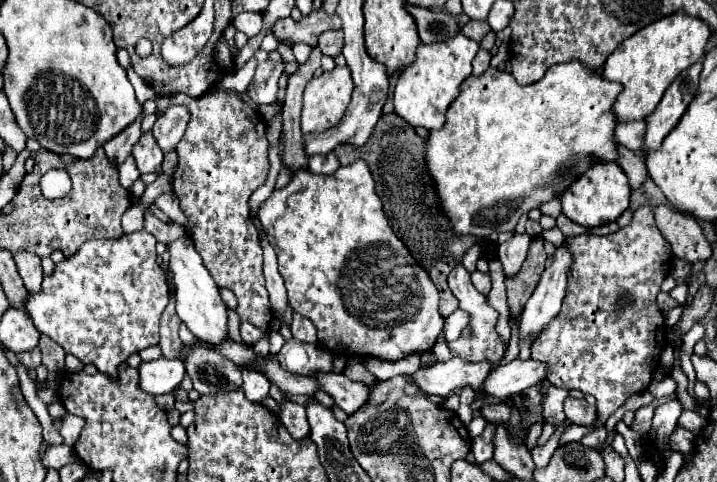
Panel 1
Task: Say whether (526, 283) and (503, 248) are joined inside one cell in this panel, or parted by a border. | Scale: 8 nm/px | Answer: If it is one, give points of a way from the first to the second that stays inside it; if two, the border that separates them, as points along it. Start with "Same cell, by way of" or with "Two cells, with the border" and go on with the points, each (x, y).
Two cells, with the border (505, 278), (513, 279), (518, 275), (526, 260), (532, 238)

